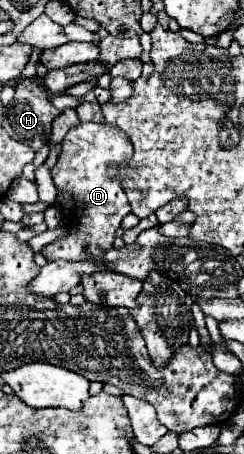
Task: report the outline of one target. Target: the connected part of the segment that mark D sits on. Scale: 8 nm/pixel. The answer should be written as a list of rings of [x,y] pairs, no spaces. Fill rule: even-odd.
[[[78,124],[62,140],[62,152],[52,168],[52,180],[58,190],[72,196],[74,206],[68,214],[68,232],[56,242],[42,248],[46,260],[102,260],[104,252],[112,248],[116,230],[126,214],[130,214],[130,204],[122,182],[126,180],[128,160],[132,156],[132,144],[114,128],[112,124]],[[116,166],[118,174],[112,178],[108,170]]]

